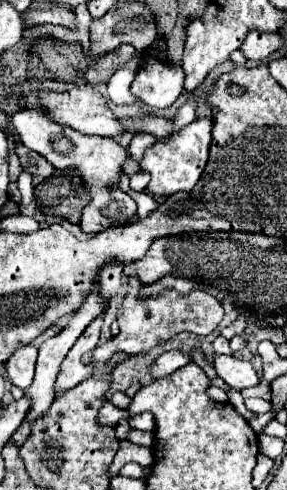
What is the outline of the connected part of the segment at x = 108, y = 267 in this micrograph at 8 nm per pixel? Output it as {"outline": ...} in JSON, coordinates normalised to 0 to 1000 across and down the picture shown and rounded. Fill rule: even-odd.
{"outline":[[[376,535],[341,551],[341,571],[362,592],[362,604],[383,612],[425,584],[425,543],[418,535]]]}

